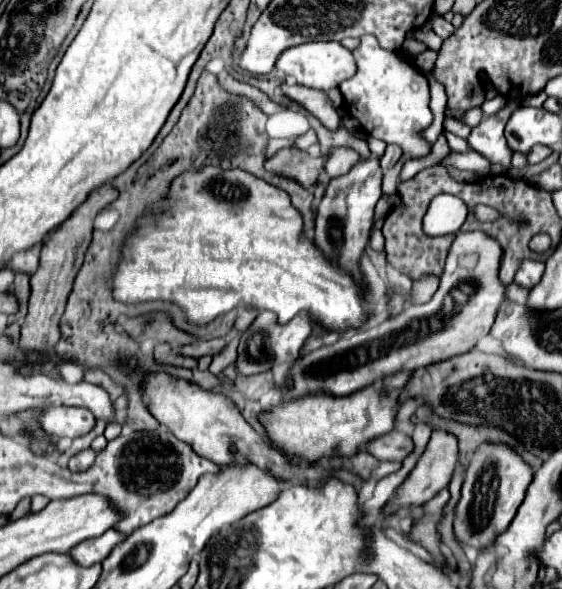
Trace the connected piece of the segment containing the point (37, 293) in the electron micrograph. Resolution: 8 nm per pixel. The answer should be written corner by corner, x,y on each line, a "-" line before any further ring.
107,182
93,190
87,200
61,224
57,226
43,242
41,248
41,260
37,272
31,276
31,298
29,298
29,312
25,316
25,322
21,326
21,340
19,346
23,350
33,350
33,352
55,352
55,344
59,340
59,320
65,310
67,296
73,288
73,280
83,264
83,256
91,244
93,238
93,220
95,216
107,208
113,200
117,200
119,190

